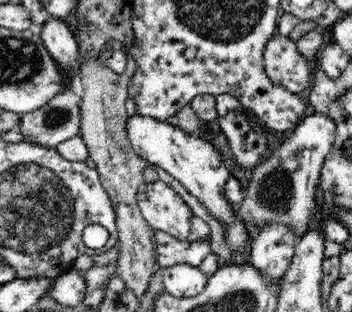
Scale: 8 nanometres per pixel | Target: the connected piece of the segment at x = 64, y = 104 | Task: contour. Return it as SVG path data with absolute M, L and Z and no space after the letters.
M70 88L56 94L52 99L36 109L36 111L21 114L20 125L17 131L23 135L27 144L40 144L42 147L55 147L62 141L80 135L81 97Z

